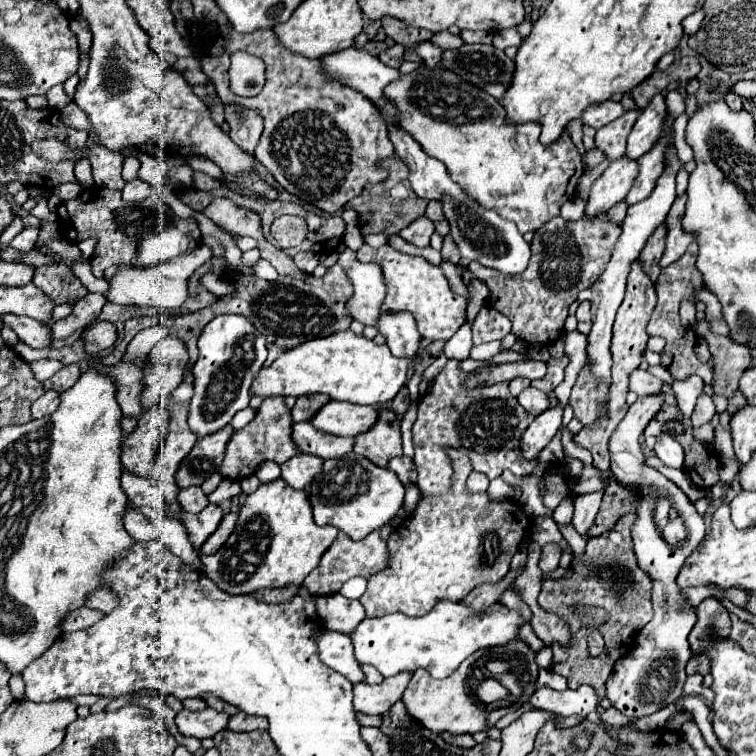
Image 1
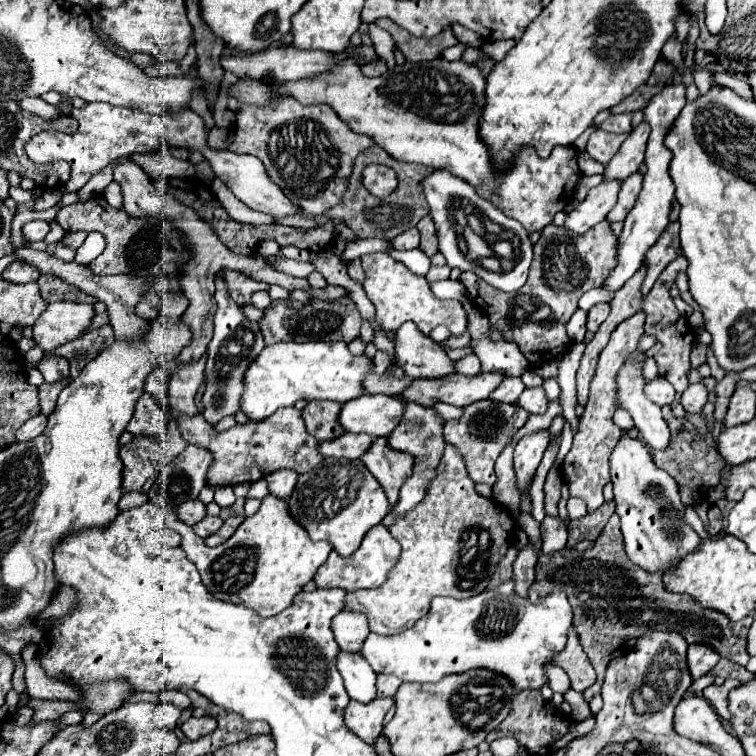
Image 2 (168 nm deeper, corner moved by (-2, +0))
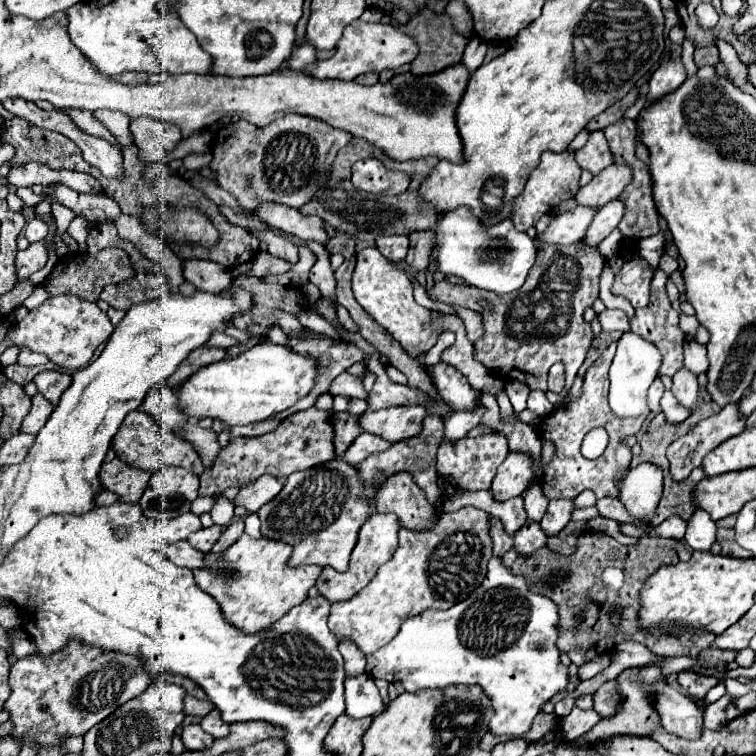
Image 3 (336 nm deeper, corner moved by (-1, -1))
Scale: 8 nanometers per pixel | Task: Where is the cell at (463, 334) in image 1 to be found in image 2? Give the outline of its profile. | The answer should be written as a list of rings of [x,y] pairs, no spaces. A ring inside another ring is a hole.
[[[463,356],[463,358],[459,358],[457,362],[455,362],[455,370],[457,372],[461,372],[461,374],[465,374],[465,376],[475,376],[475,374],[479,374],[481,370],[479,370],[481,366],[479,366],[479,360],[477,360],[477,356]]]

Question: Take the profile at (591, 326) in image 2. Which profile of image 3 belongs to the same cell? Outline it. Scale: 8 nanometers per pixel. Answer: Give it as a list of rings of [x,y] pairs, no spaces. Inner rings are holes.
[[[606,309],[602,311],[600,315],[600,325],[604,331],[620,331],[620,333],[626,333],[630,331],[630,325],[628,325],[628,317],[624,311],[620,309]]]

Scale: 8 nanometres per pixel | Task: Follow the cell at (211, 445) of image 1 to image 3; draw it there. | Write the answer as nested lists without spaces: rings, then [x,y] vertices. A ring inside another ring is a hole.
[[[164,467],[156,471],[138,501],[148,519],[174,519],[188,513],[192,499],[198,497],[198,479],[180,467]]]

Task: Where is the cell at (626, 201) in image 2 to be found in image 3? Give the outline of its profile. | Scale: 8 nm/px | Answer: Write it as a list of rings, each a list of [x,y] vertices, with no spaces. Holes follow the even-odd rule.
[[[618,199],[604,205],[604,209],[596,211],[596,215],[594,215],[594,219],[592,219],[592,223],[584,235],[584,243],[588,247],[598,245],[602,239],[606,239],[618,227],[622,215],[624,215],[624,207],[620,207]]]

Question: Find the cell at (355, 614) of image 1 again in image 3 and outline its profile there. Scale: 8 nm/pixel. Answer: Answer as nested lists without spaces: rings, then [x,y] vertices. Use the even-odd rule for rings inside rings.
[[[342,641],[338,649],[340,649],[342,657],[344,657],[344,671],[346,671],[346,675],[348,677],[362,675],[364,667],[366,667],[366,657],[360,655],[360,649],[354,643],[348,643],[348,641]]]

